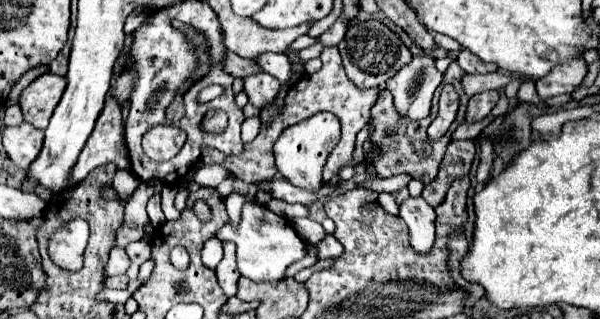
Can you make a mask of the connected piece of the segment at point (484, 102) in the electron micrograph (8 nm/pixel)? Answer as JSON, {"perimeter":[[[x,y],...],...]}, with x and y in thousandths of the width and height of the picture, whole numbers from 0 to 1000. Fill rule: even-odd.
{"perimeter":[[[815,282],[815,288],[802,288],[802,295],[792,295],[782,320],[782,339],[778,339],[778,382],[795,382],[795,376],[805,376],[808,364],[815,364],[815,351],[822,345],[822,332],[828,326],[832,313],[832,295],[828,282]]]}

